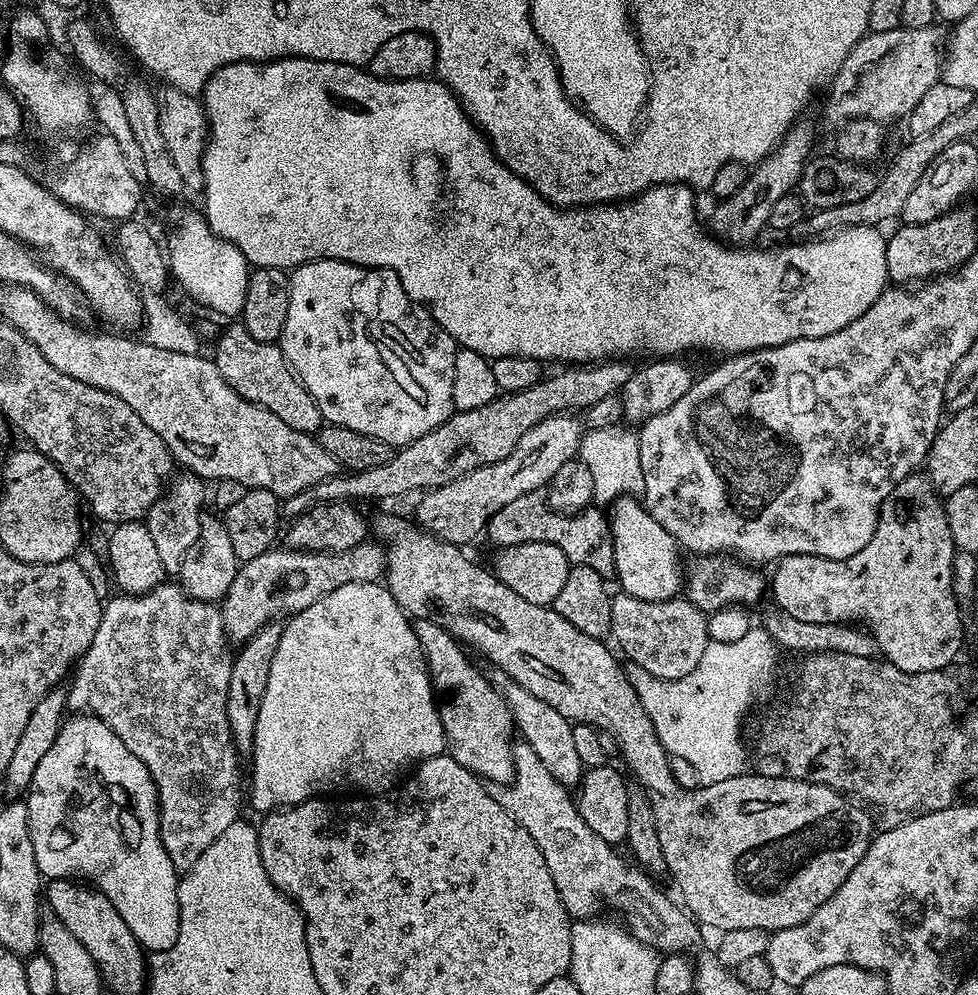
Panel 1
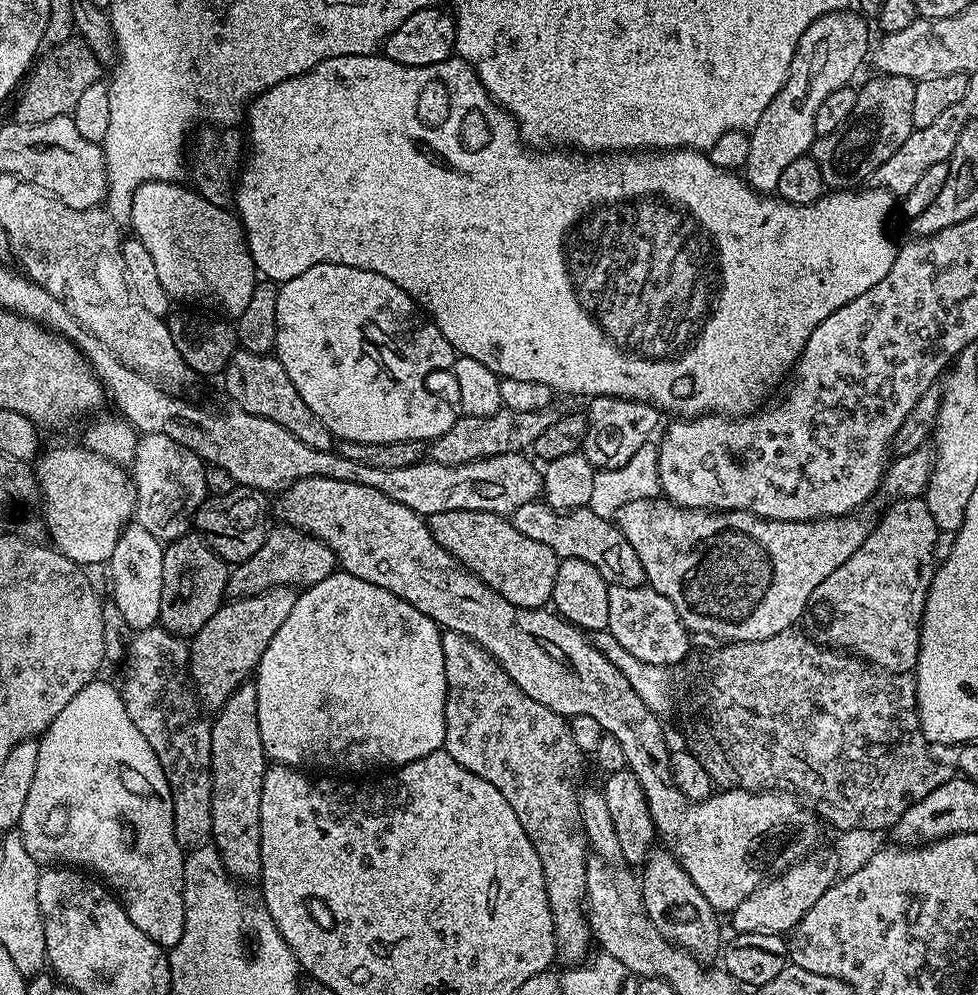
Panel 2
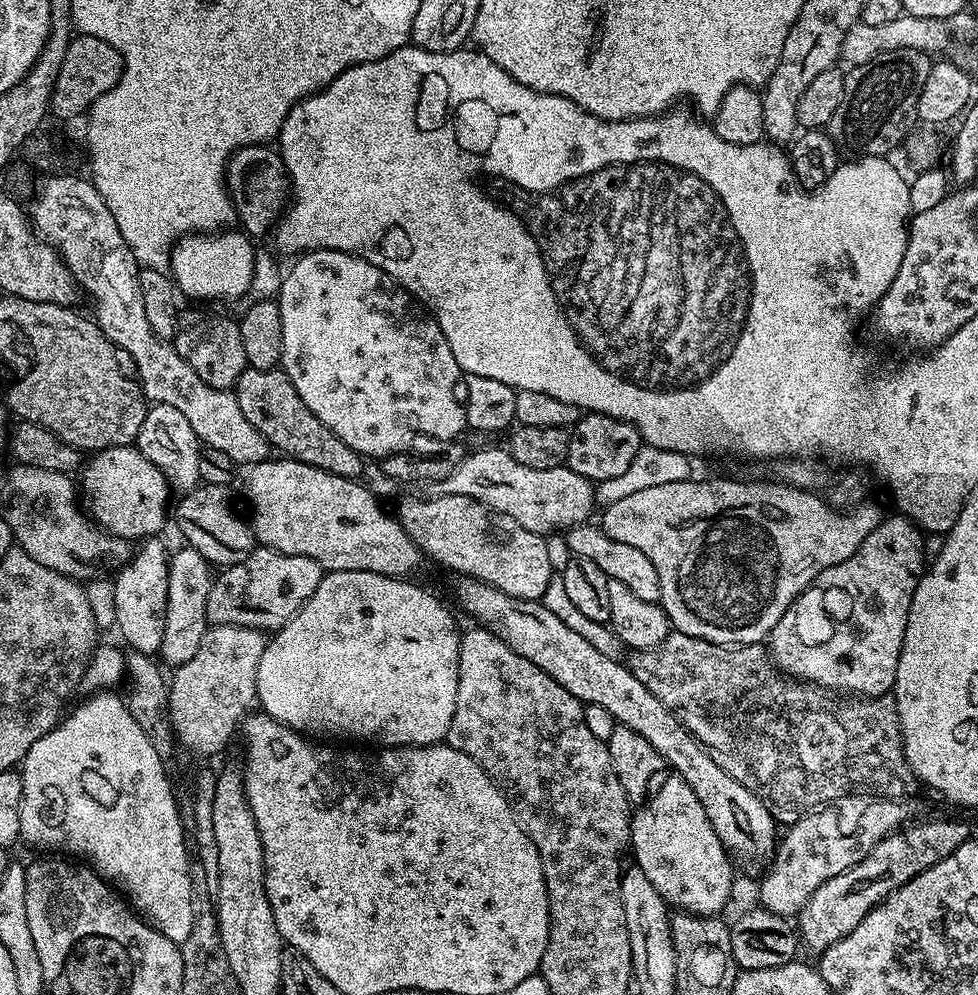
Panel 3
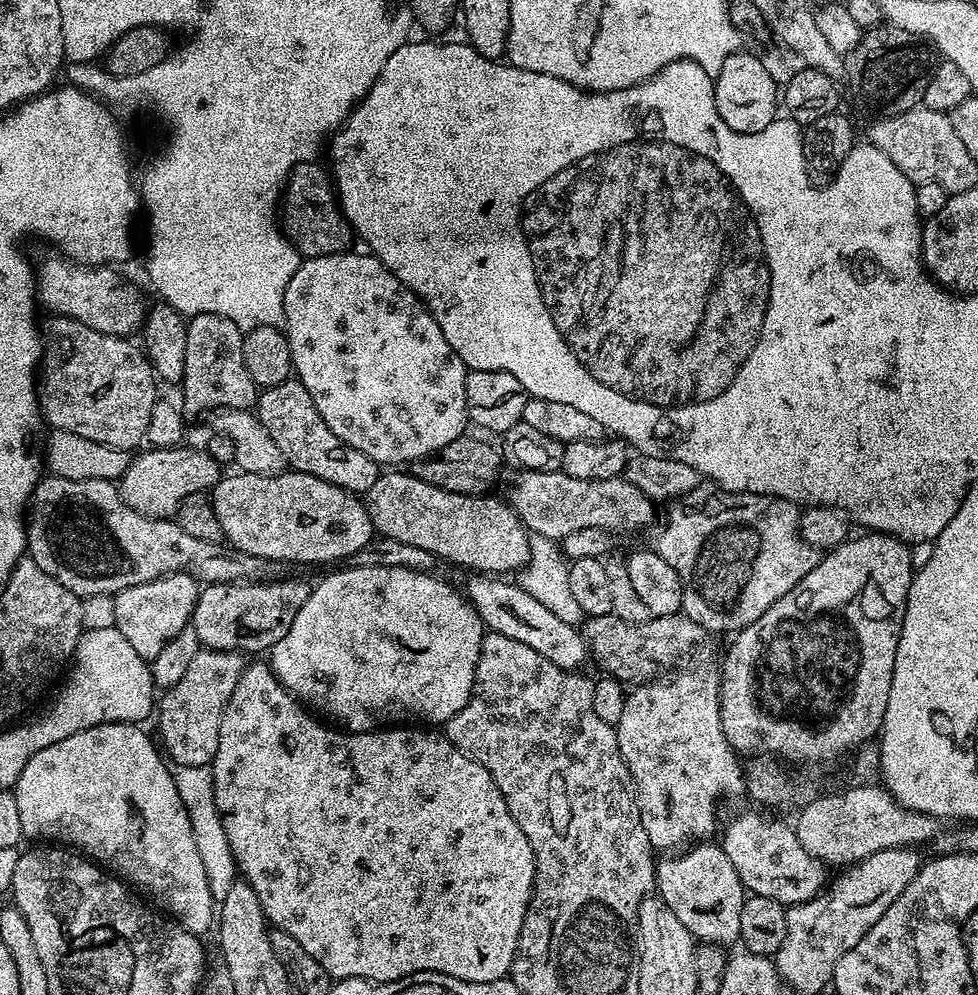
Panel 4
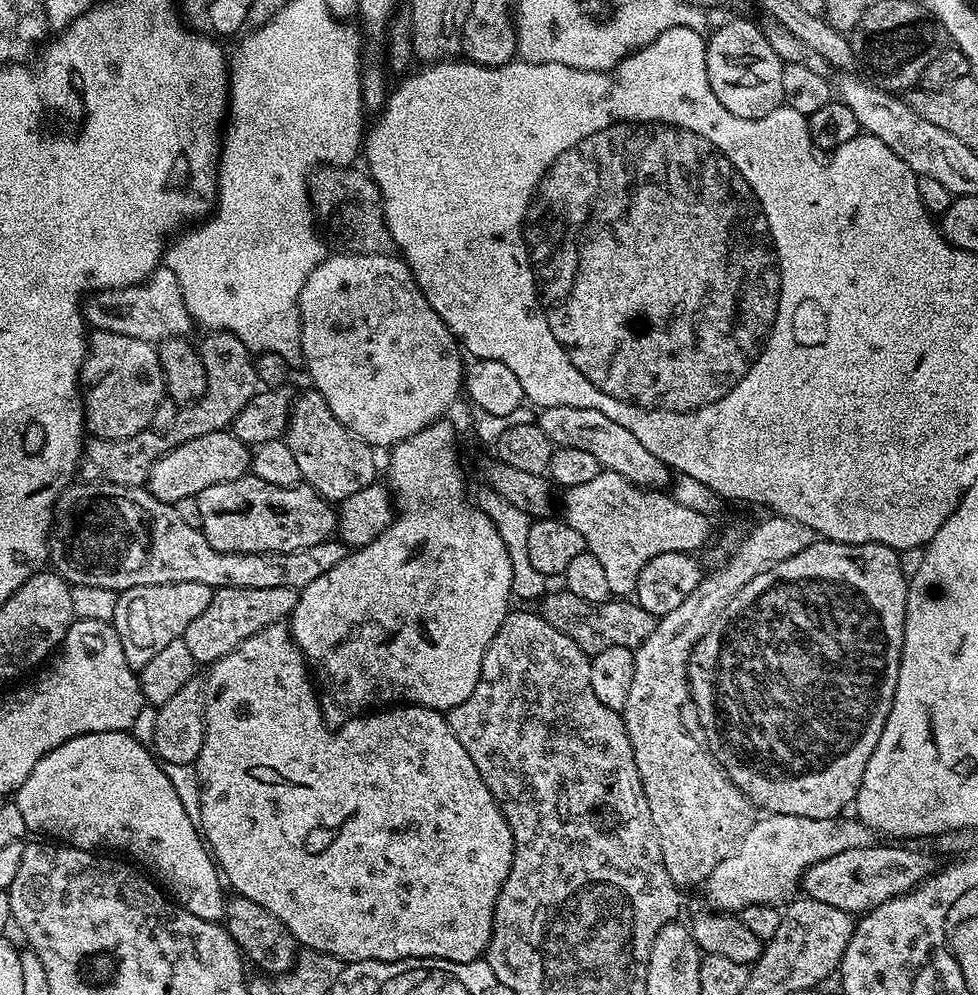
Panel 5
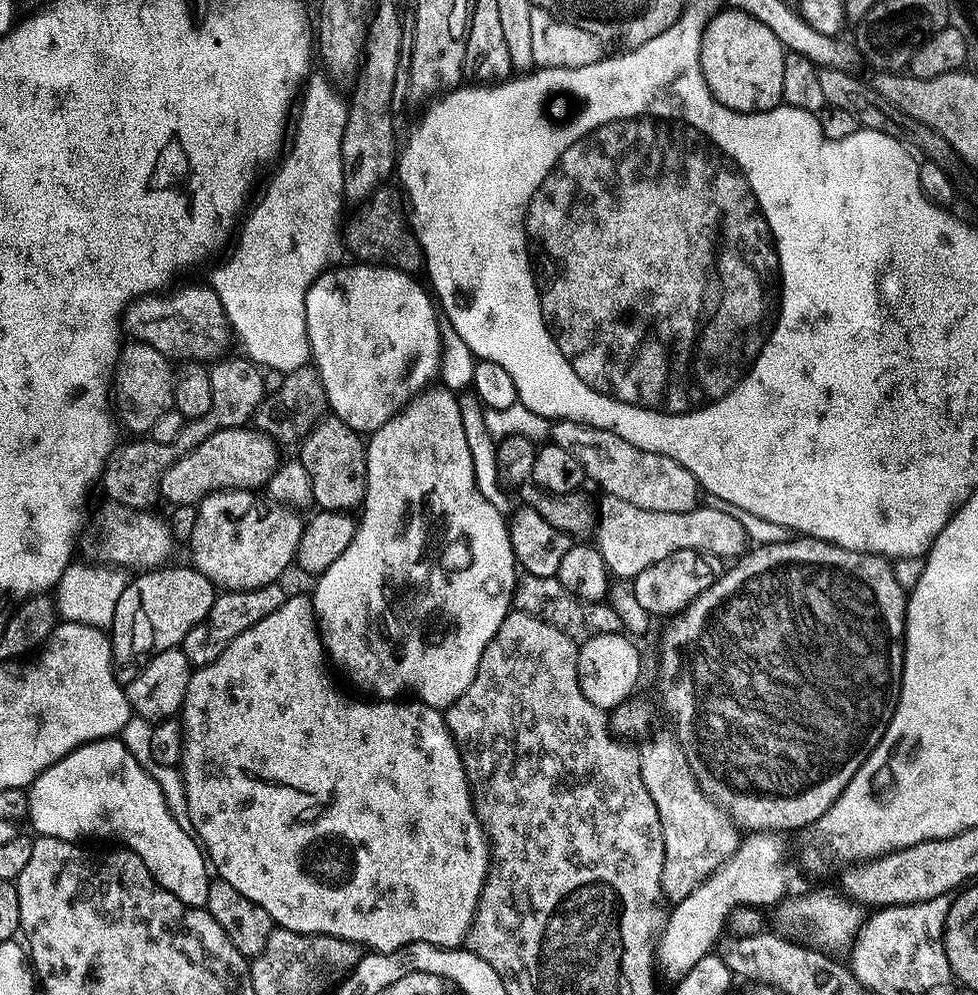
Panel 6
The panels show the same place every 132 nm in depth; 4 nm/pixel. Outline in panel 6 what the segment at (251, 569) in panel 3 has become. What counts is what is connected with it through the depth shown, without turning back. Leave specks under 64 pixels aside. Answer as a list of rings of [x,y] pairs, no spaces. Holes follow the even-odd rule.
[[[279,582],[258,586],[254,590],[221,591],[216,597],[214,606],[210,606],[210,614],[206,619],[198,622],[194,626],[194,630],[190,630],[190,634],[186,634],[182,647],[188,663],[196,668],[204,668],[207,664],[213,664],[218,658],[218,654],[222,654],[222,650],[226,650],[226,646],[230,642],[234,642],[234,638],[238,638],[238,634],[250,630],[250,626],[254,626],[254,622],[262,622],[262,618],[266,618],[266,614],[274,614],[274,610],[278,610],[278,606],[282,606],[285,598]]]

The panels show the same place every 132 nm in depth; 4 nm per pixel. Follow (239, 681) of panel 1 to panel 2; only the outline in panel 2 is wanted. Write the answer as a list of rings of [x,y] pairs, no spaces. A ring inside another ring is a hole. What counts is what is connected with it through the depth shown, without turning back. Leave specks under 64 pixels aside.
[[[246,682],[242,686],[238,686],[238,690],[234,690],[234,694],[230,694],[230,698],[226,698],[226,702],[215,713],[212,725],[212,838],[211,843],[224,862],[224,869],[227,870],[229,876],[239,878],[241,881],[255,881],[260,875],[260,863],[262,862],[262,854],[260,853],[260,843],[262,842],[262,818],[260,811],[262,810],[262,782],[264,776],[268,773],[270,761],[264,755],[264,747],[262,746],[262,730],[258,730],[258,690],[255,683]]]

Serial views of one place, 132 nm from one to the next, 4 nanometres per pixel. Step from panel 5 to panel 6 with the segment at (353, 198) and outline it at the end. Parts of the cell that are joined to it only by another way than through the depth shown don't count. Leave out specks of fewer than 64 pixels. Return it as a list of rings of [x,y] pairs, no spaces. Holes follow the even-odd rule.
[[[381,186],[367,201],[368,212],[364,212],[349,228],[346,228],[346,248],[360,262],[376,261],[381,265],[396,268],[399,272],[416,274],[422,268],[420,243],[410,227],[410,216],[406,211],[406,200],[401,189]]]

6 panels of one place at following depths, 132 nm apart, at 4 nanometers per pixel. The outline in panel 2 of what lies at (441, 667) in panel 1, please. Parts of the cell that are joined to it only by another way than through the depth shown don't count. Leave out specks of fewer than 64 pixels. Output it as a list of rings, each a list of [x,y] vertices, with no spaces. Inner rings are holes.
[[[447,630],[441,631],[440,637],[442,638],[442,658],[446,666],[446,706],[444,707],[446,734],[444,735],[443,751],[448,752],[450,758],[454,758],[454,762],[458,762],[458,766],[478,774],[478,778],[486,778],[486,782],[490,782],[490,786],[494,786],[494,790],[498,790],[498,794],[502,794],[502,798],[506,798],[506,802],[510,802],[514,814],[518,814],[518,822],[522,822],[522,826],[526,830],[526,834],[530,838],[538,858],[542,862],[542,870],[546,878],[546,894],[550,898],[550,910],[552,911],[554,930],[556,931],[556,960],[559,963],[564,963],[564,966],[583,964],[589,955],[588,947],[593,947],[594,944],[592,932],[588,928],[588,917],[586,915],[590,845],[580,820],[580,797],[578,795],[578,789],[582,784],[580,775],[584,772],[586,754],[574,743],[574,738],[570,734],[568,720],[563,716],[559,716],[554,710],[542,706],[542,702],[534,702],[534,698],[530,698],[530,694],[522,694],[522,690],[518,690],[518,686],[514,686],[510,674],[506,674],[506,670],[502,670],[500,663],[489,652],[482,650],[482,646],[478,646],[478,642],[466,638],[466,634],[458,634],[457,632]]]

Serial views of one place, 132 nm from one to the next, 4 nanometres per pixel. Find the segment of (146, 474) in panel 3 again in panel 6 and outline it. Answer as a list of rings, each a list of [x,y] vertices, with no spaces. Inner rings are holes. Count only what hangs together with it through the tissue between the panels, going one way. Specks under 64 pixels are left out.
[[[245,426],[242,428],[223,428],[210,438],[206,438],[197,448],[191,448],[174,466],[170,466],[164,472],[163,479],[160,480],[160,493],[163,499],[169,500],[169,505],[195,504],[207,496],[221,490],[260,490],[268,483],[268,479],[276,473],[276,469],[282,463],[282,457],[278,449],[277,441],[267,432],[261,432],[255,426]]]

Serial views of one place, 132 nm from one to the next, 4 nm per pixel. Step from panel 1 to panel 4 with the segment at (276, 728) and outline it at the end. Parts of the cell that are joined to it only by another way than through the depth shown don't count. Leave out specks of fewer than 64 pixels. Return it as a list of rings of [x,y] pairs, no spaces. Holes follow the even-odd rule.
[[[377,563],[375,566],[355,566],[356,568],[344,568],[341,572],[332,572],[320,585],[313,587],[308,593],[306,602],[302,602],[302,610],[294,618],[290,630],[270,649],[270,663],[272,671],[277,678],[284,683],[284,687],[300,701],[301,704],[317,713],[325,712],[329,721],[343,726],[350,732],[369,731],[372,720],[372,712],[380,712],[387,704],[397,704],[424,720],[433,720],[436,726],[443,725],[466,702],[472,693],[472,683],[476,673],[476,664],[480,661],[480,647],[486,635],[486,627],[480,620],[479,614],[472,608],[469,601],[463,595],[452,592],[448,584],[443,584],[431,571],[416,571],[412,568],[389,567],[387,563]]]

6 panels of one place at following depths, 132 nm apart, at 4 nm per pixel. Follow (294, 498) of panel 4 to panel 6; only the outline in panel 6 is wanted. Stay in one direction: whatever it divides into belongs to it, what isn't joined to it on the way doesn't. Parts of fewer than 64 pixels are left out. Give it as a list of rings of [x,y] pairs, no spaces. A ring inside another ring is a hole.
[[[221,490],[200,501],[196,513],[198,522],[194,522],[194,534],[186,541],[186,548],[192,551],[190,564],[215,584],[217,589],[241,592],[275,584],[282,570],[293,567],[297,544],[304,529],[302,520],[296,517],[299,515],[293,509],[275,504],[267,495],[252,490]]]

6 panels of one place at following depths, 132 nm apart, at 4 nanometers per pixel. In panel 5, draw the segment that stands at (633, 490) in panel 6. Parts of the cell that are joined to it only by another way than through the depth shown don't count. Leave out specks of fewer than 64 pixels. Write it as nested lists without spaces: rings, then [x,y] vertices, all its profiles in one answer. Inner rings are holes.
[[[550,406],[539,409],[538,423],[542,434],[546,434],[546,438],[550,438],[557,448],[587,450],[598,458],[601,469],[622,474],[622,478],[637,484],[639,488],[664,490],[669,487],[668,465],[654,458],[654,454],[650,454],[650,450],[646,450],[646,446],[642,446],[642,442],[638,442],[630,430],[626,430],[626,426],[618,426],[618,422],[606,418],[606,414],[598,410],[586,410],[582,406]]]

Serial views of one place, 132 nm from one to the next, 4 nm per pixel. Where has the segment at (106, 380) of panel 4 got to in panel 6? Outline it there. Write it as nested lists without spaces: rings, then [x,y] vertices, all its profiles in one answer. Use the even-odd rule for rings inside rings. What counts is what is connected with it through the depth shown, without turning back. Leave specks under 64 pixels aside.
[[[143,342],[125,343],[114,377],[114,408],[119,423],[136,432],[132,434],[151,433],[154,422],[158,422],[162,414],[173,411],[176,378],[173,361],[154,350],[154,346]]]

